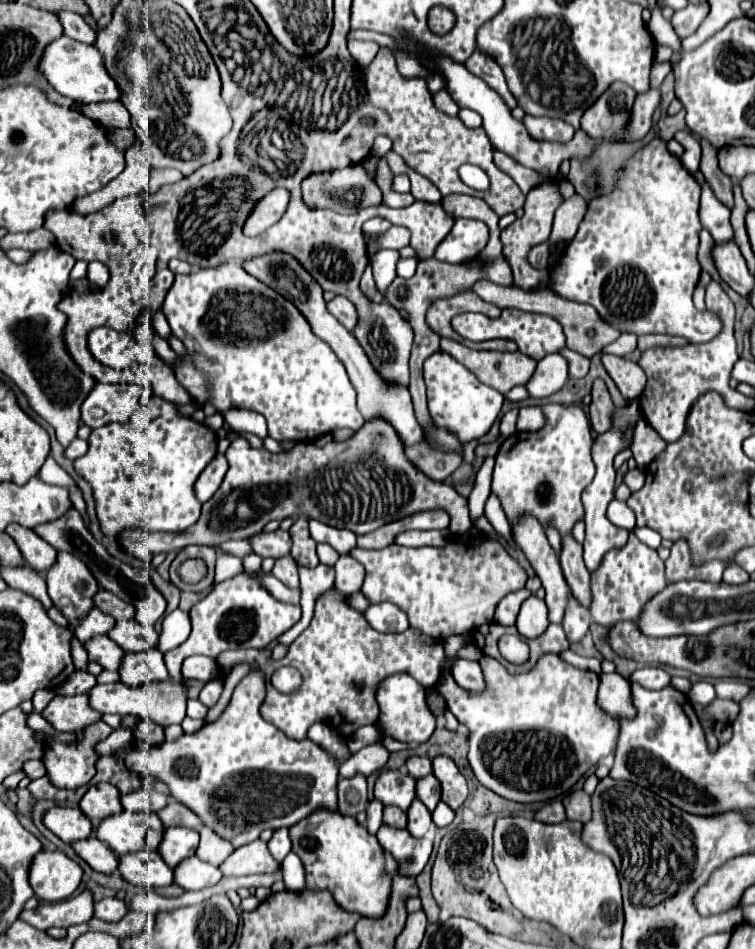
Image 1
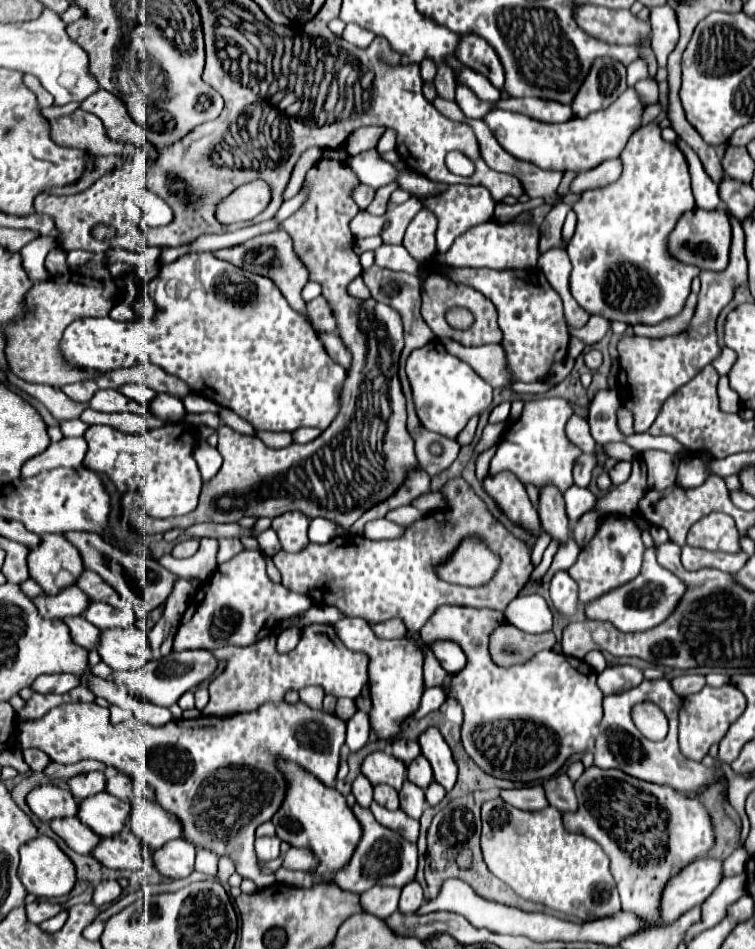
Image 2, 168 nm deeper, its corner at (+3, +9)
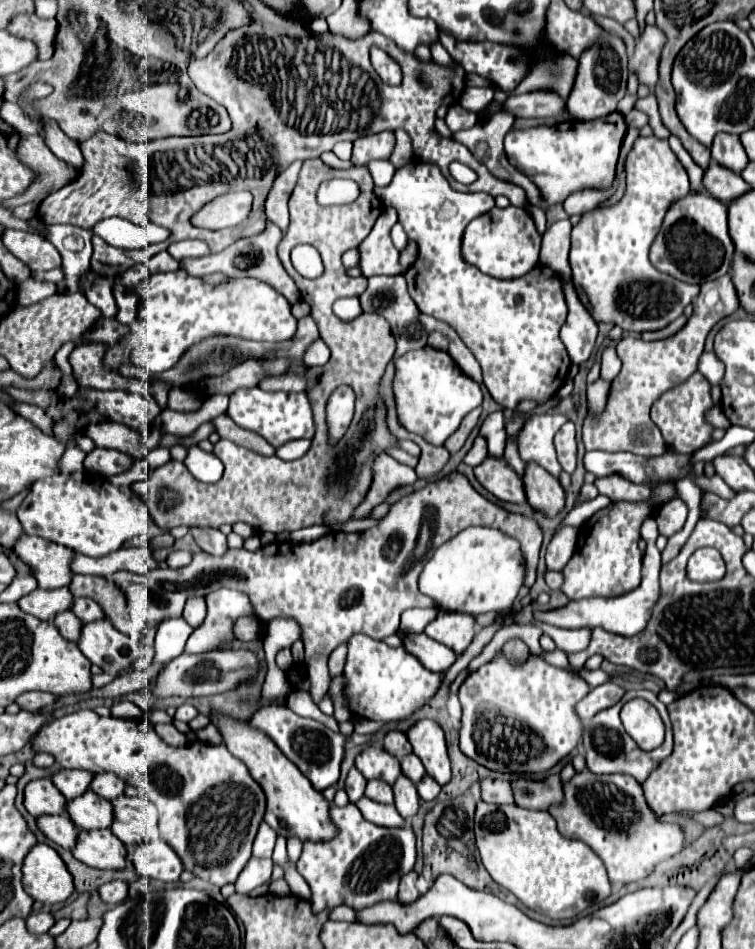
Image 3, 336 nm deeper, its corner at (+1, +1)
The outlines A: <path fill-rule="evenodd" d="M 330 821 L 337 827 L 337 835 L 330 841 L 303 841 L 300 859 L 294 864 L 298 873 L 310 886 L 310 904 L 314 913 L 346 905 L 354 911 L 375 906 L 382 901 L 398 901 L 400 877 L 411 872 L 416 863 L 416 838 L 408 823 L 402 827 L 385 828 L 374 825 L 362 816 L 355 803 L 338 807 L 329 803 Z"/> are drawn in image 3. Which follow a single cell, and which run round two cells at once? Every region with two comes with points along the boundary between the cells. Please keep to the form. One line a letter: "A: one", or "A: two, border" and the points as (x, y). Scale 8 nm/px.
A: one

